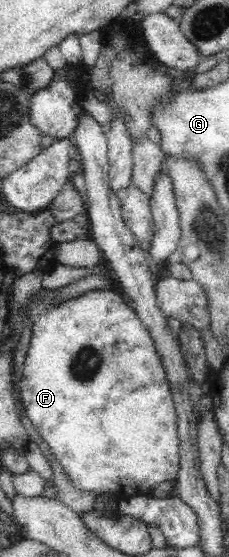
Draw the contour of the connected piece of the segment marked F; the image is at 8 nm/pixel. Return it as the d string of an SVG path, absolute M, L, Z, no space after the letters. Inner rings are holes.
M41 288L27 304L29 310L27 311L28 317L25 319L25 322L31 324L31 335L29 347L27 347L27 355L21 369L20 398L22 399L24 411L32 421L34 428L39 432L39 435L47 442L53 456L56 457L64 473L69 475L77 490L97 495L123 493L123 497L129 495L129 498L150 496L150 490L153 485L164 483L165 481L175 481L180 469L175 403L173 403L173 396L171 396L167 379L165 379L161 357L155 351L153 339L149 337L147 328L141 322L141 318L137 316L136 311L127 306L125 299L120 294L112 290L88 291L76 298L63 300L62 303L54 303L54 297L57 294L57 291Z

